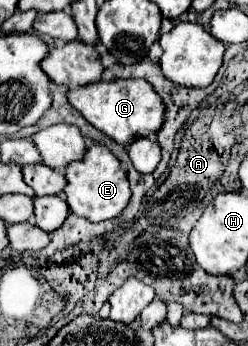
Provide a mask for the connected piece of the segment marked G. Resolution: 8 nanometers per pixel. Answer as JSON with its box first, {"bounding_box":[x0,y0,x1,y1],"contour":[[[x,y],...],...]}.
{"bounding_box":[68,78,164,146],"contour":[[[136,78],[136,80],[110,80],[110,82],[94,82],[78,88],[68,90],[68,102],[100,132],[104,132],[108,138],[114,138],[114,142],[128,146],[132,138],[138,136],[152,136],[156,130],[160,130],[160,120],[164,120],[164,104],[160,102],[160,96],[148,86],[148,82]]]}

